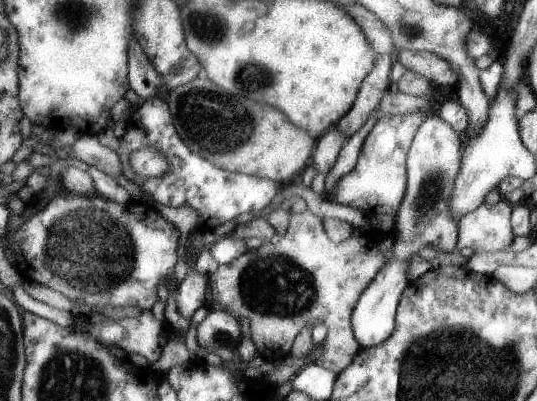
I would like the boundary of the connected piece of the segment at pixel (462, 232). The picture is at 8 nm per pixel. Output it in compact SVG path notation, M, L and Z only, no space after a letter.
M506 198L493 205L482 203L477 209L466 213L458 222L456 251L465 246L476 253L504 251L515 238L512 214L513 205Z

